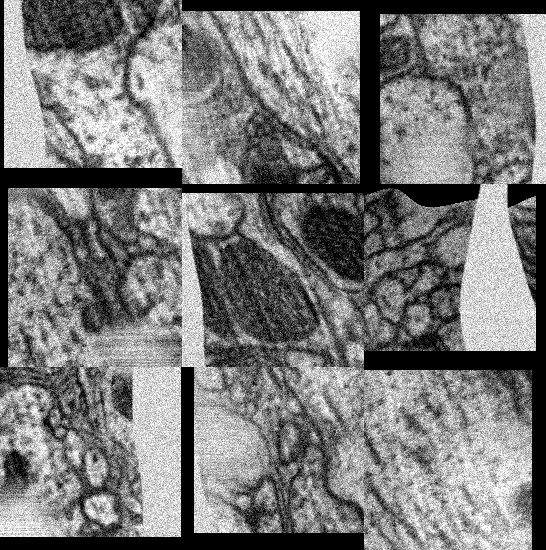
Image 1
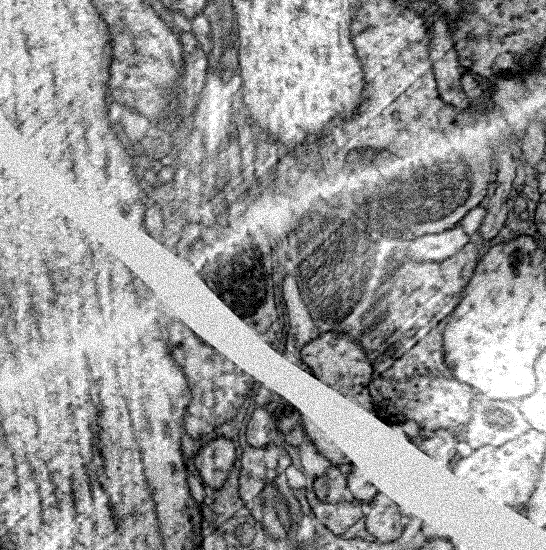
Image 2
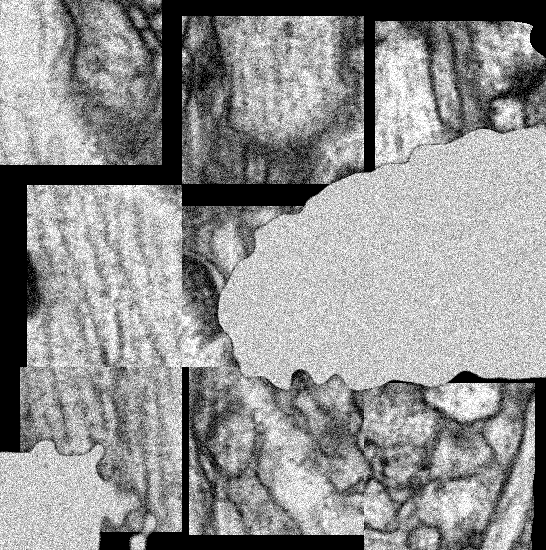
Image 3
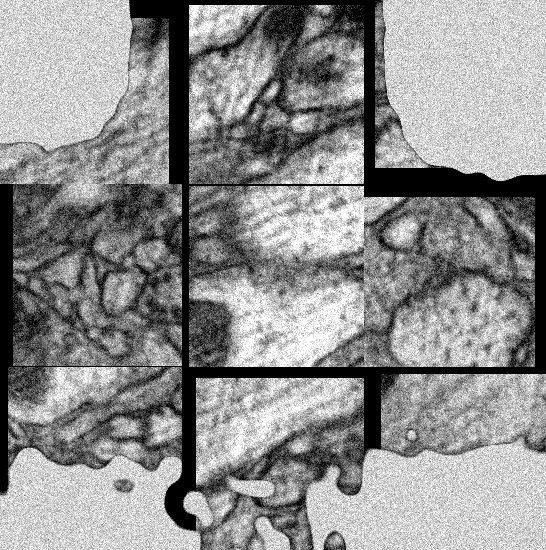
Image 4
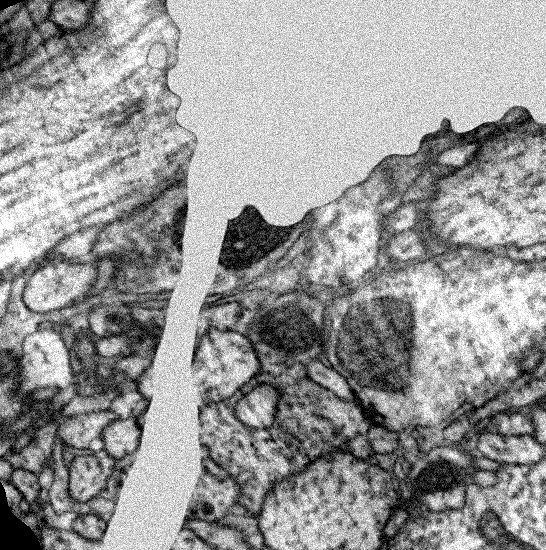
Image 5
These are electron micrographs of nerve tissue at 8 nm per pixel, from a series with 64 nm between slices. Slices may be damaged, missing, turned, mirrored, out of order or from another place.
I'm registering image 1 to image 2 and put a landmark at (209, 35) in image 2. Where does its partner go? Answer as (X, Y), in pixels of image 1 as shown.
(110, 252)

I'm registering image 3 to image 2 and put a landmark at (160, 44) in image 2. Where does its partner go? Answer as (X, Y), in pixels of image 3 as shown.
(120, 42)

